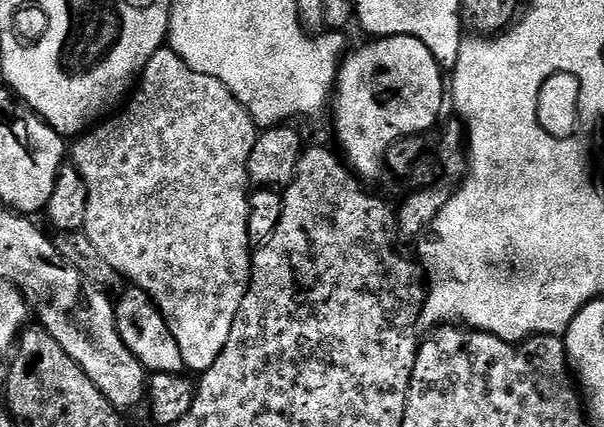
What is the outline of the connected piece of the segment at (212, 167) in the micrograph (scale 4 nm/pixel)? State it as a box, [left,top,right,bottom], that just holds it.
[70,46,257,374]

